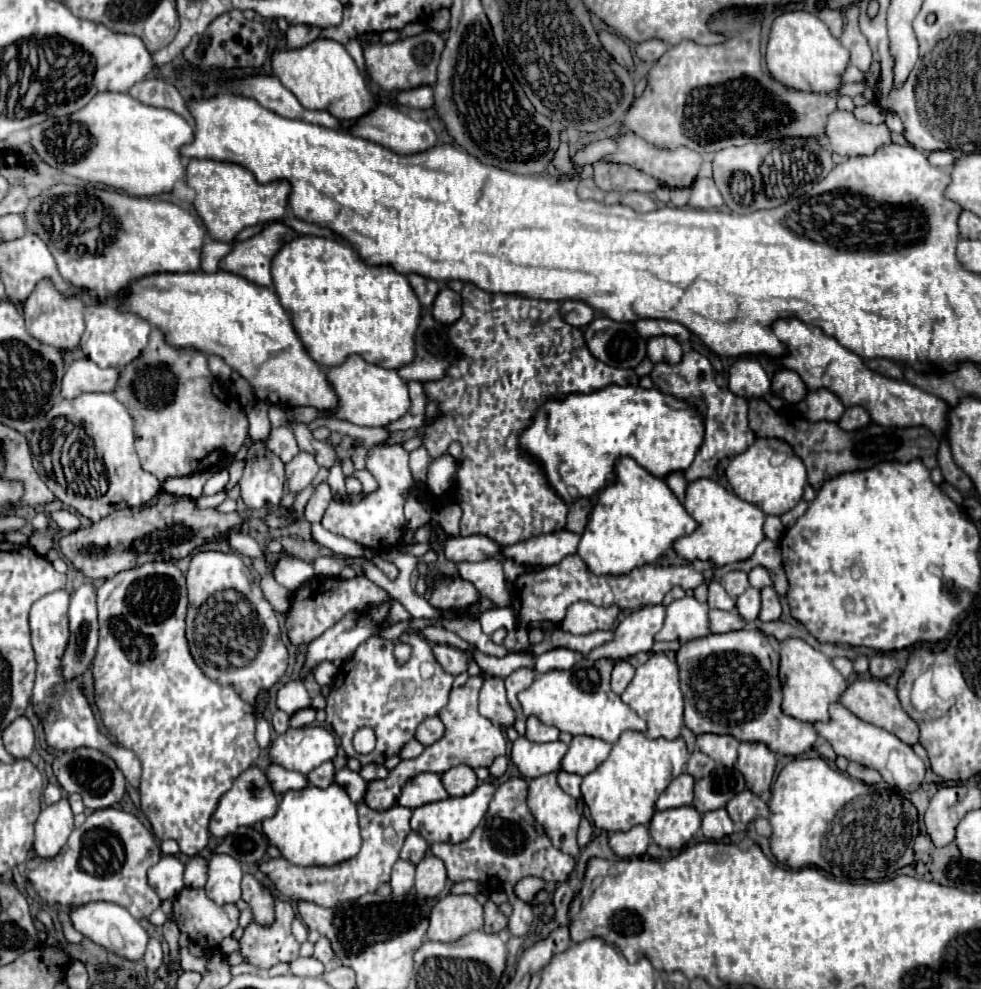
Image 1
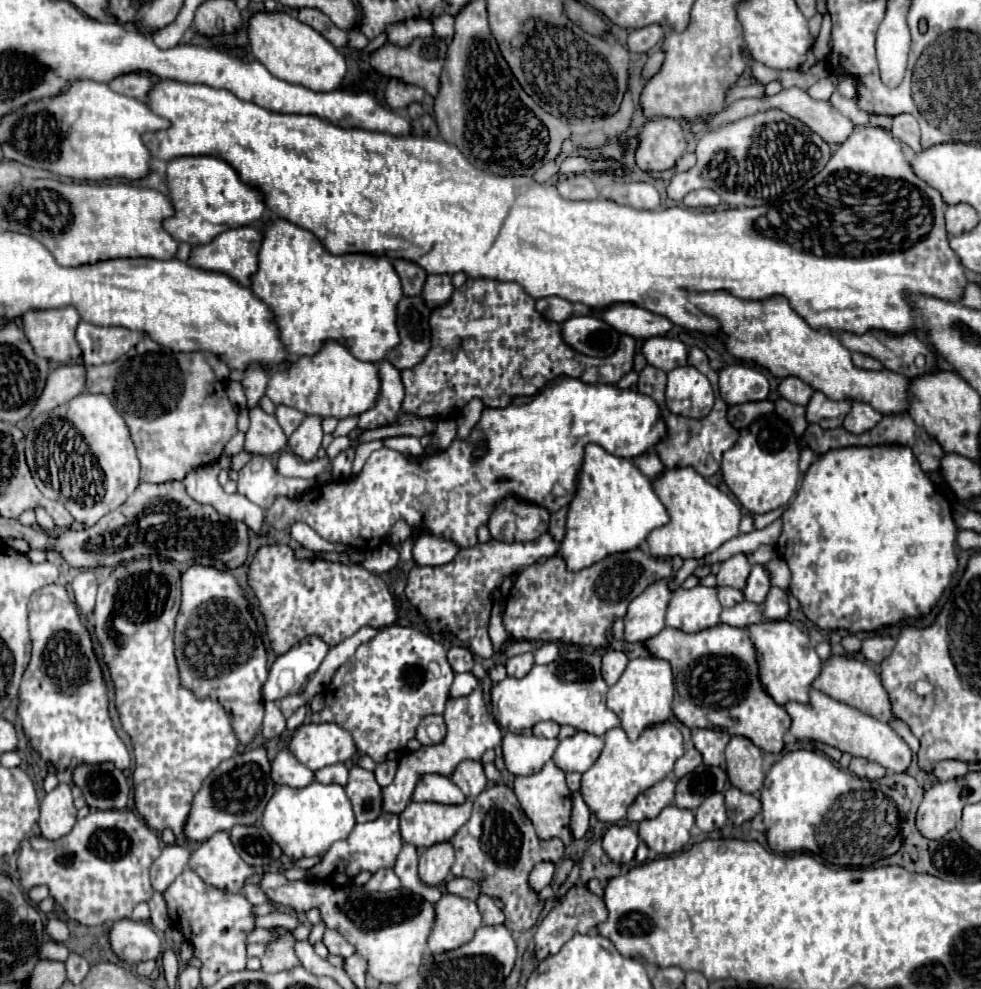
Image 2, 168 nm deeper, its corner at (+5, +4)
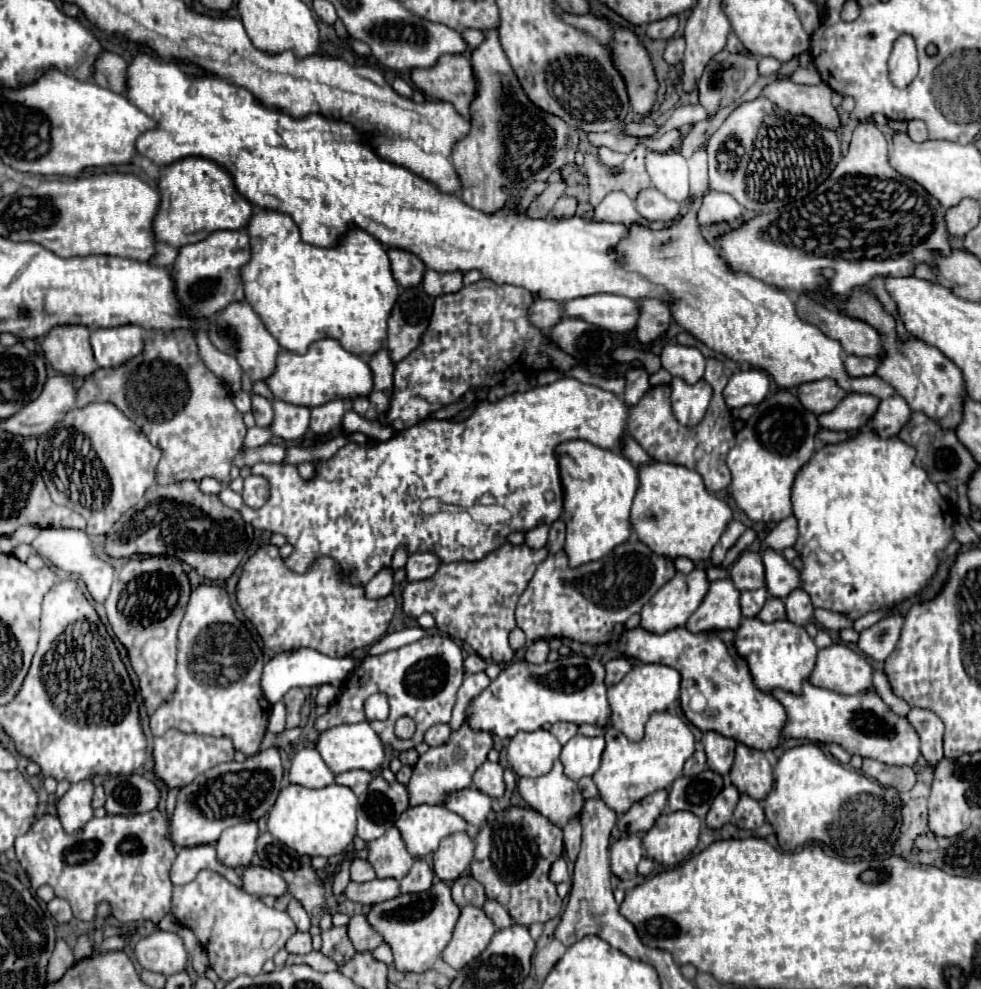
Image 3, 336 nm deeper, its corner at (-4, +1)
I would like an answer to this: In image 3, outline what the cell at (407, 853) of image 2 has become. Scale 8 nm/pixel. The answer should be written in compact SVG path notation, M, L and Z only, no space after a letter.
M415 859L411 871L401 879L401 893L421 893L433 883L433 869L423 861Z

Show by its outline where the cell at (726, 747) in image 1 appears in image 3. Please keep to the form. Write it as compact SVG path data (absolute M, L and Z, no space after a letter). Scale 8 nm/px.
M715 731L703 733L703 745L707 753L707 765L709 769L717 771L719 775L727 775L731 765L733 765L733 755L735 755L735 741L727 739Z

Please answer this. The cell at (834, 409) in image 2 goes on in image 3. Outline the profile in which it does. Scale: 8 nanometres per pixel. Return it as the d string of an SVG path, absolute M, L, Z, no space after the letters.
M849 393L833 411L819 415L819 425L831 431L853 431L865 427L869 415L877 409L877 403L879 399L873 395Z

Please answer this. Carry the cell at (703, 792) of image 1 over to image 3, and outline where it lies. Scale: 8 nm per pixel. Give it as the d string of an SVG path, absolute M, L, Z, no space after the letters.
M711 769L695 777L679 777L669 789L669 811L691 811L703 819L723 789L723 777Z

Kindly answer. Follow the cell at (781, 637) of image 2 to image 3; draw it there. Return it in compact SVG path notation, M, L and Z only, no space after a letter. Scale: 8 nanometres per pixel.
M755 617L743 619L743 623L735 631L735 647L737 651L741 651L741 655L745 655L745 659L749 659L753 681L765 693L771 693L773 689L783 689L801 695L801 685L815 669L819 653L815 641L807 635L807 631L795 623L789 623L787 619L773 623L761 623Z

